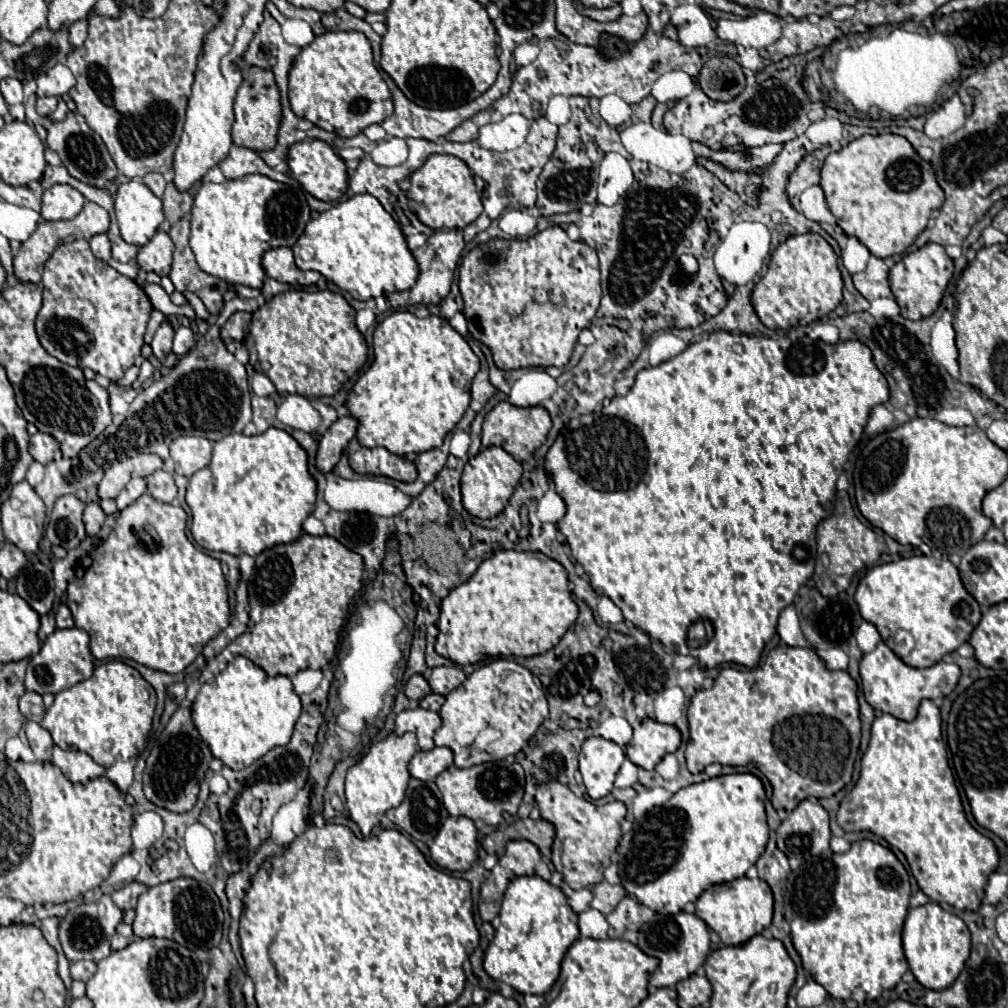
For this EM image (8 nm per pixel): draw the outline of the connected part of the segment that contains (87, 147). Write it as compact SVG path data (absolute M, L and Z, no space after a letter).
M74 110L74 112L68 112L68 116L60 122L52 122L52 120L46 120L46 142L48 142L48 148L54 150L60 160L62 160L62 166L68 170L68 174L72 174L76 180L88 184L88 186L96 186L100 190L108 190L108 182L116 182L116 176L118 176L118 168L112 160L112 156L108 154L102 138L86 124L84 116Z

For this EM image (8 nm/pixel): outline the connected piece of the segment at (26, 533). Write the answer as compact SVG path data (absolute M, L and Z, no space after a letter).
M22 480L12 488L10 498L2 504L4 536L22 552L32 554L44 532L46 506L34 488Z

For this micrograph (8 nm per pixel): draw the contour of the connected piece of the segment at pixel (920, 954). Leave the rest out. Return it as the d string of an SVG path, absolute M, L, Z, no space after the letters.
M932 902L908 910L902 930L902 942L910 972L928 990L946 990L948 986L952 986L970 954L968 926L956 914Z

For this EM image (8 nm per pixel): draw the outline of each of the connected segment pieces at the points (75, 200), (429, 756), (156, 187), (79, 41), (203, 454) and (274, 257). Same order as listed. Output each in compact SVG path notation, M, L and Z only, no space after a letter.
M56 184L44 190L40 214L44 220L70 220L82 210L84 200L86 198L72 186Z
M432 748L428 752L416 752L408 764L408 770L418 780L434 780L448 766L452 766L452 750Z
M156 172L146 174L146 176L142 178L142 182L152 190L152 194L156 194L158 198L162 198L164 188L166 188L166 180L164 180L164 176L162 176L162 174L156 174Z
M84 18L84 20L80 20L80 22L74 22L74 24L70 26L70 42L72 42L76 48L84 44L86 36L88 36L88 18Z
M180 436L170 444L170 456L176 464L176 474L190 478L194 472L208 466L212 442L198 436Z
M274 248L262 256L262 268L266 274L278 282L292 286L312 286L322 276L318 272L302 272L294 264L294 254L290 248Z

